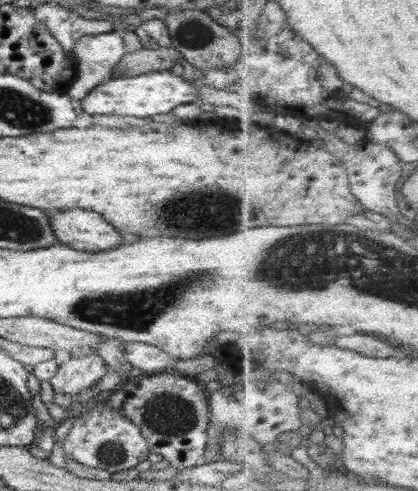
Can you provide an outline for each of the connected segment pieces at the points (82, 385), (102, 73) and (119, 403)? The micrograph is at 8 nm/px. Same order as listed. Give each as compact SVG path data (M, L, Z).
M95 352L82 357L71 356L67 363L60 364L56 376L49 382L56 393L76 395L96 384L108 371L104 359Z
M114 30L95 36L84 36L74 46L77 62L77 76L67 90L72 100L82 99L92 89L104 84L111 71L126 54L122 36Z
M170 372L135 373L134 376L126 377L119 387L104 397L114 411L120 411L140 427L142 435L148 441L150 452L162 455L172 472L205 463L203 457L208 442L206 432L209 430L210 410L204 390L193 378Z

